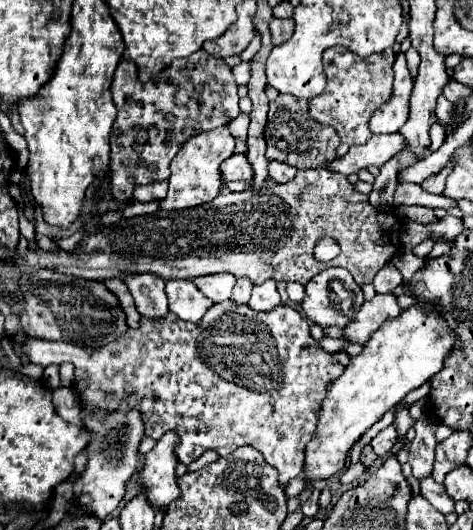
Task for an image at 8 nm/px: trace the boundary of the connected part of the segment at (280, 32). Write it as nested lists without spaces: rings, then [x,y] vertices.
[[[272,19],[270,21],[270,31],[272,31],[272,43],[280,45],[288,41],[294,33],[294,19]]]

